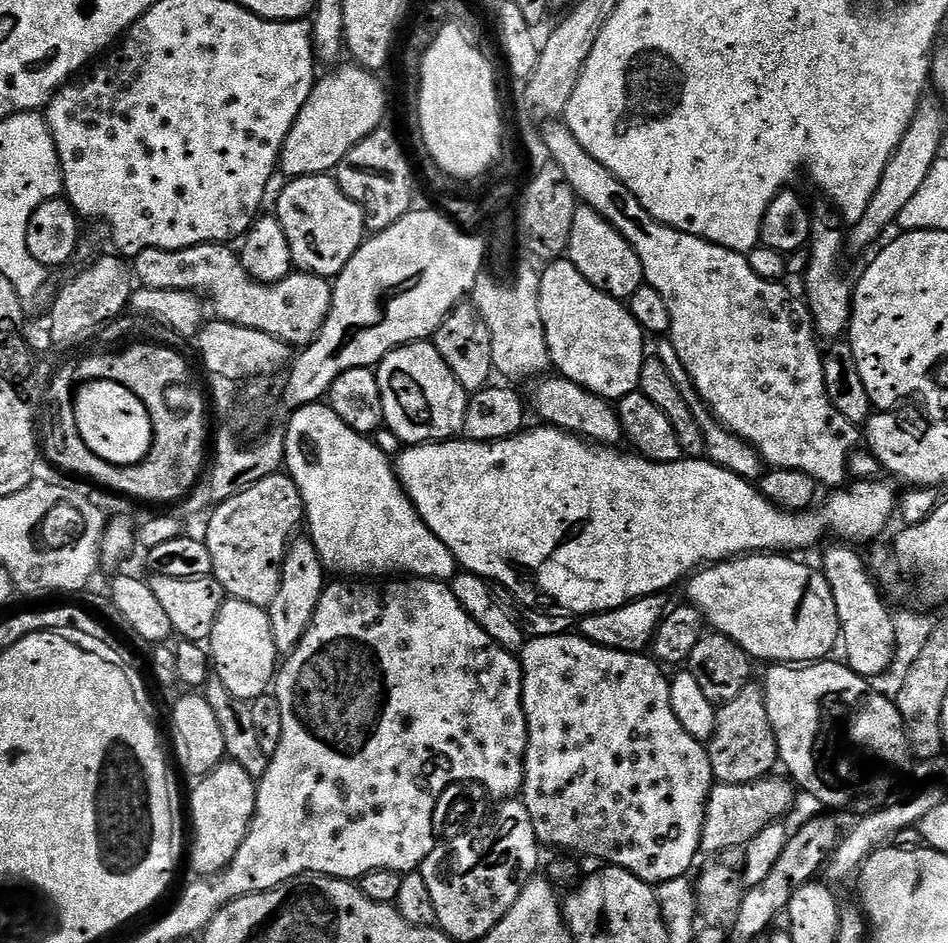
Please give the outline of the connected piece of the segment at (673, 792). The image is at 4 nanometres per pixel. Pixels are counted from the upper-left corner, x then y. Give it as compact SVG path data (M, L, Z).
M565 634L563 636L538 636L529 639L525 643L522 651L519 653L520 669L524 675L524 685L520 691L520 701L524 704L524 713L526 714L526 722L528 723L528 741L526 742L526 752L524 754L524 787L522 789L522 803L526 806L526 810L530 814L530 822L534 826L534 834L541 845L552 848L565 848L568 852L581 852L584 856L593 856L594 859L600 860L605 865L614 868L625 868L634 873L638 878L642 878L650 885L658 885L666 882L670 878L678 878L679 876L688 876L691 873L692 863L696 860L696 855L701 855L700 834L704 825L704 811L708 805L708 795L714 783L712 775L712 767L710 766L710 758L708 757L707 747L701 741L696 740L690 734L686 734L686 730L682 730L682 722L678 722L678 718L674 718L674 710L671 709L671 688L669 685L669 677L664 677L665 669L651 655L641 654L639 652L619 652L613 648L603 648L594 642L590 642L584 636L579 634Z

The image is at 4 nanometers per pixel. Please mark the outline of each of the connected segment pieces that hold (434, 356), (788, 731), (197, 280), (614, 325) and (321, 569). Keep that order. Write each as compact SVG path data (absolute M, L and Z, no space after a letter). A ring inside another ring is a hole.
M435 343L403 344L380 361L375 374L382 390L384 424L401 440L401 445L443 442L463 429L470 396L454 378L450 366L442 362Z
M825 658L815 662L809 662L803 666L782 664L779 662L773 663L771 667L769 667L772 669L764 676L764 684L762 683L764 701L766 702L766 714L770 718L770 726L774 730L779 763L781 765L785 764L785 766L788 767L789 773L787 772L787 775L791 777L801 789L804 787L814 799L821 800L828 808L864 808L860 810L872 810L889 795L887 792L888 787L892 784L892 775L894 775L907 760L910 760L908 734L904 727L904 719L901 718L900 711L896 708L896 701L891 695L883 696L878 689L871 688L871 686L868 685L871 684L869 677L859 676L854 669L848 667L847 663L839 662L840 664L835 664L834 661L835 659Z
M227 243L199 244L182 250L151 248L134 258L134 276L145 288L182 290L206 298L217 317L231 324L262 330L289 346L307 346L315 340L332 305L332 284L325 277L297 271L276 284L262 284L245 270Z
M567 258L551 261L548 269L540 272L540 313L542 326L546 330L548 353L552 359L552 368L565 380L582 386L595 396L602 396L609 402L619 402L626 394L640 387L640 375L646 359L644 340L646 334L638 326L631 312L621 301L607 296L598 290Z
M293 539L288 546L278 594L266 609L270 618L270 630L274 630L274 646L280 654L287 654L296 649L314 618L316 607L326 587L326 579L324 580L326 569L324 563L320 561L318 550L313 546L311 539L300 539Z

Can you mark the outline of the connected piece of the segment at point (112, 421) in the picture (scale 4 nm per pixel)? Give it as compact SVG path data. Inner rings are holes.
M105 380L81 383L78 391L82 412L92 412L93 418L97 420L90 432L100 441L97 443L99 453L108 456L108 460L120 460L120 464L128 464L128 460L140 460L140 456L144 456L144 448L148 448L149 438L154 435L150 414L146 414L147 404L143 399L139 395L129 394L124 386Z

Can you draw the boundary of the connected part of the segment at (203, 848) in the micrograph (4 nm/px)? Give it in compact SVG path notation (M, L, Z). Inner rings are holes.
M219 764L192 792L192 868L197 877L215 876L238 854L256 809L257 781L242 766Z

